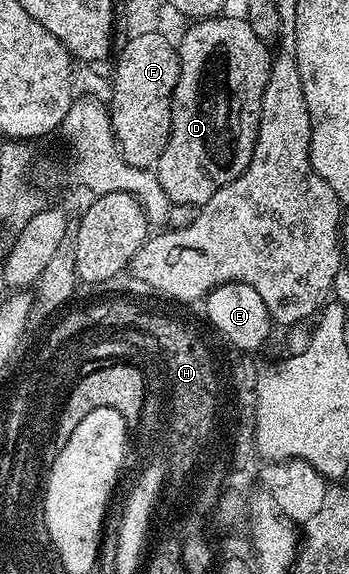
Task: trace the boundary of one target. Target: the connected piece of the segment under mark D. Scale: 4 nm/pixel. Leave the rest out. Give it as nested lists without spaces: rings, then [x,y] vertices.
[[[216,16],[213,18],[204,18],[190,23],[191,26],[183,34],[183,39],[178,39],[177,49],[179,51],[179,79],[177,88],[171,97],[171,131],[169,132],[169,144],[165,144],[165,152],[161,152],[159,161],[155,163],[153,172],[159,178],[161,188],[165,196],[173,204],[193,204],[194,206],[203,206],[213,196],[213,192],[220,190],[225,184],[235,182],[245,172],[249,160],[253,156],[253,148],[257,140],[259,131],[259,121],[261,120],[261,100],[265,96],[265,84],[269,80],[271,71],[272,51],[267,51],[268,43],[253,32],[253,28],[247,23],[246,17],[227,18],[228,16]]]

